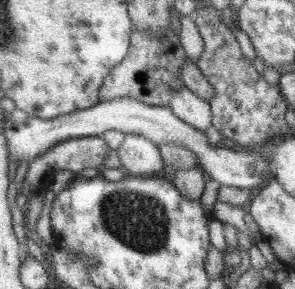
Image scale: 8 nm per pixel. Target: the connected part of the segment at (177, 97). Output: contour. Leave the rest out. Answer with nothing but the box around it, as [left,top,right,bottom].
[168,86,211,132]

